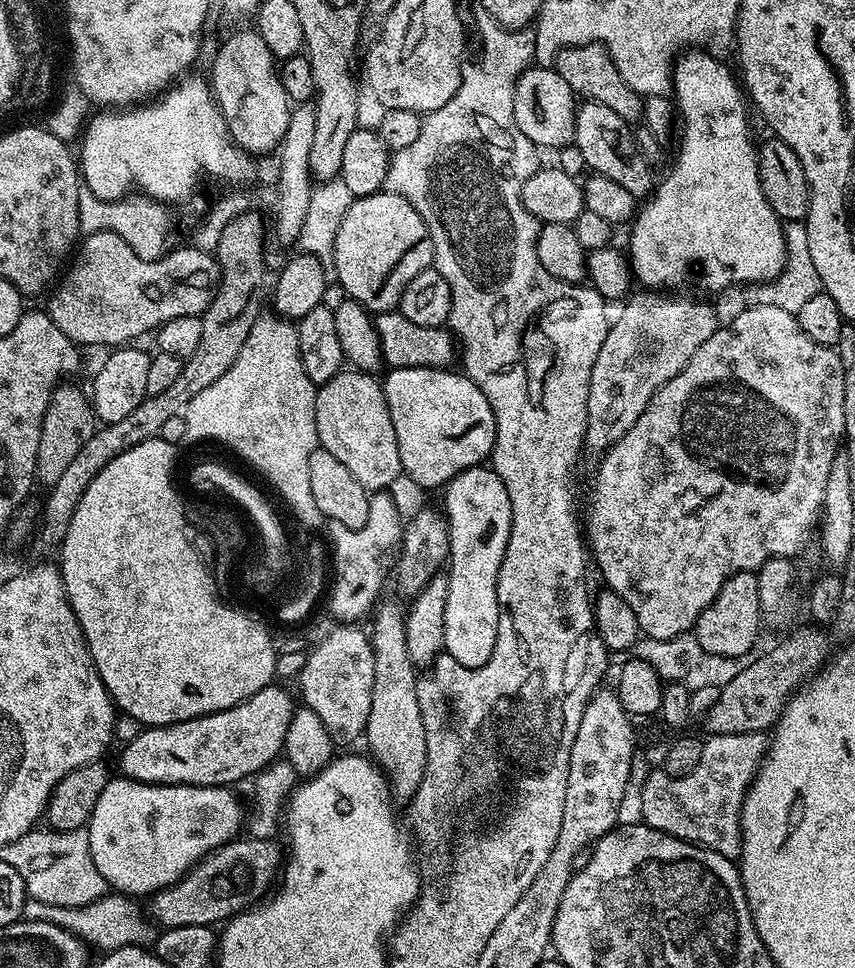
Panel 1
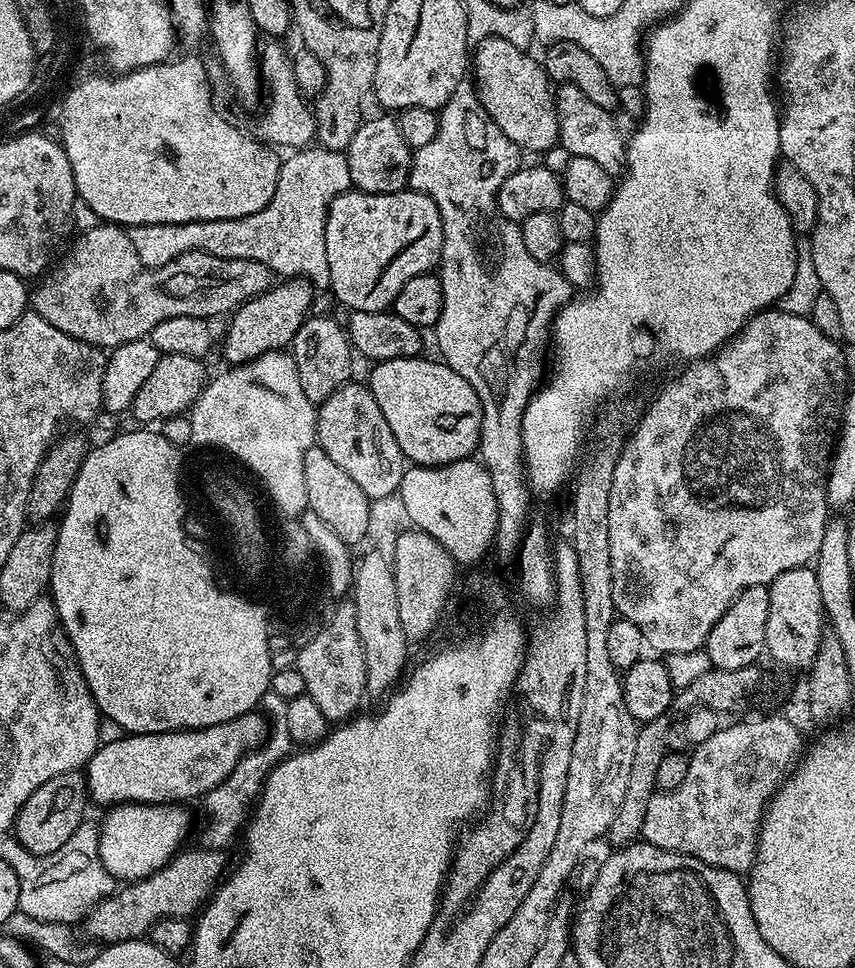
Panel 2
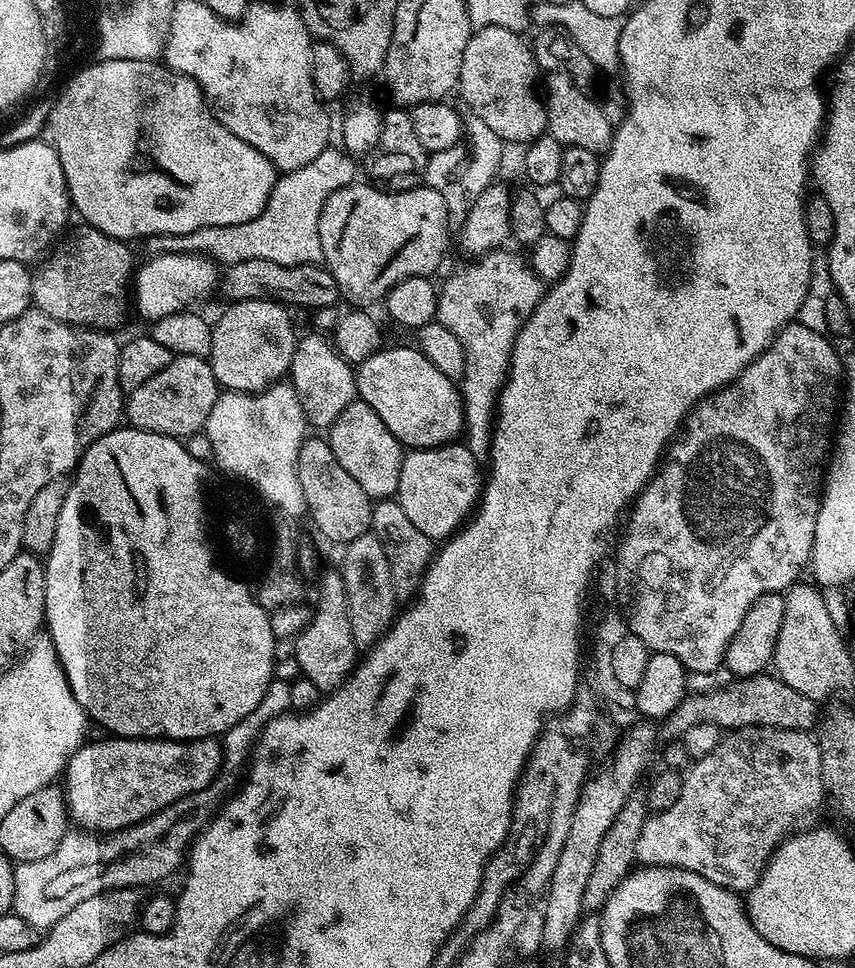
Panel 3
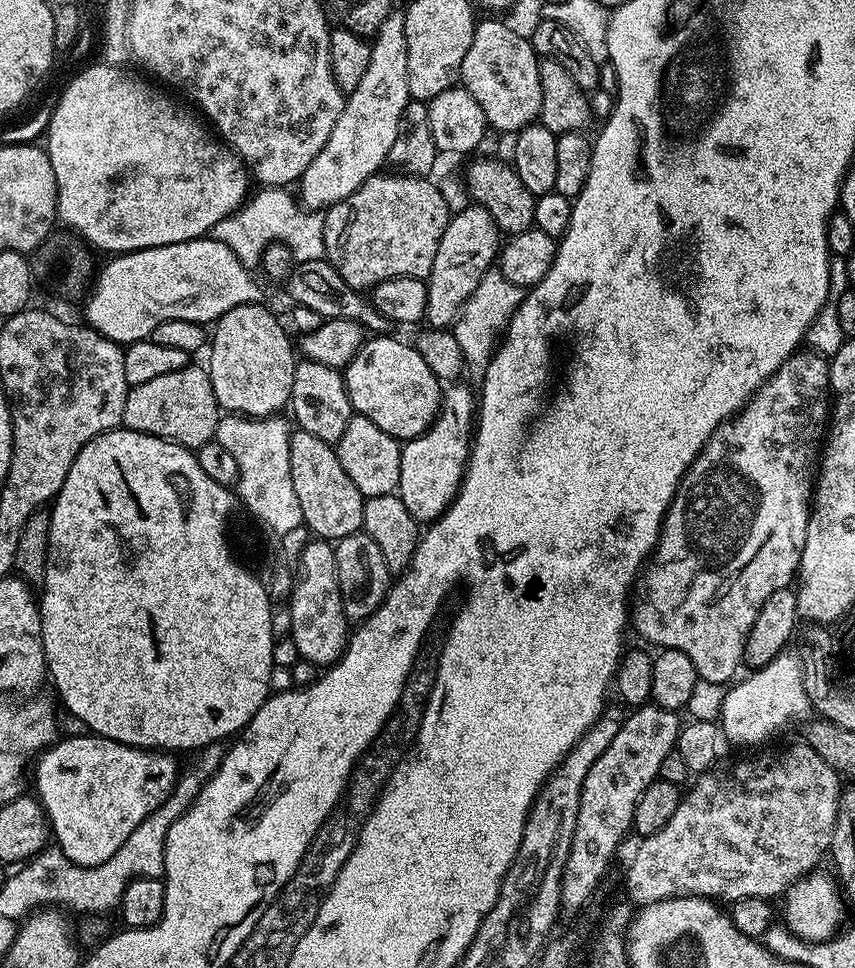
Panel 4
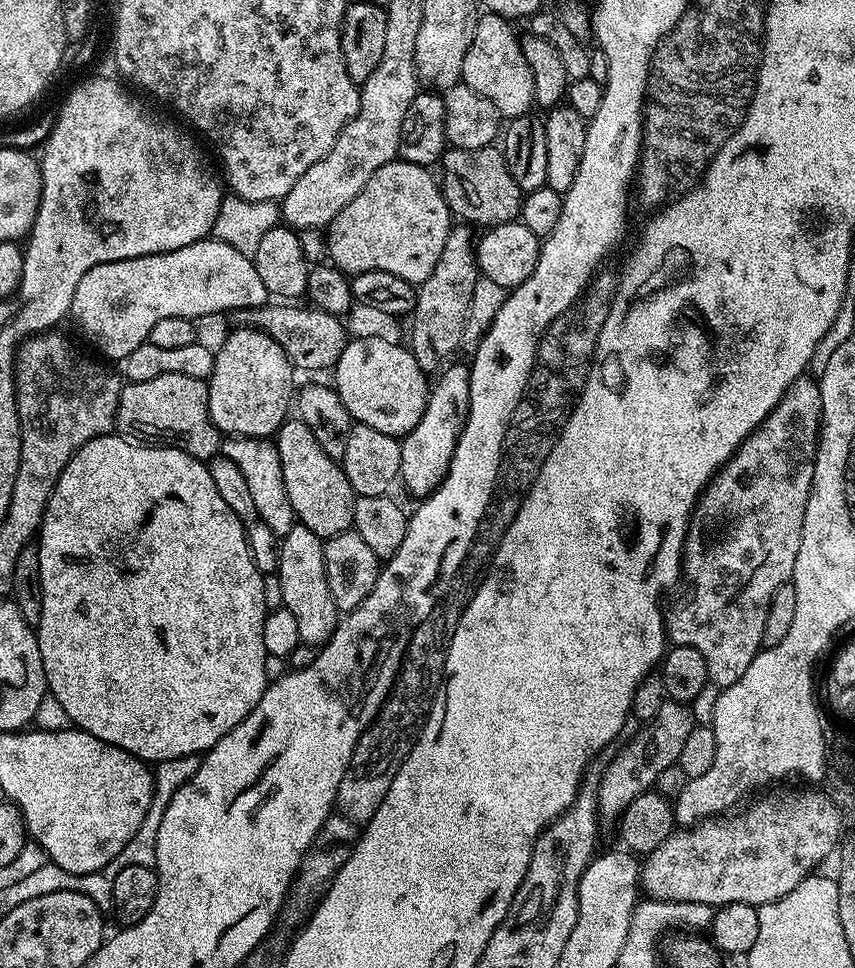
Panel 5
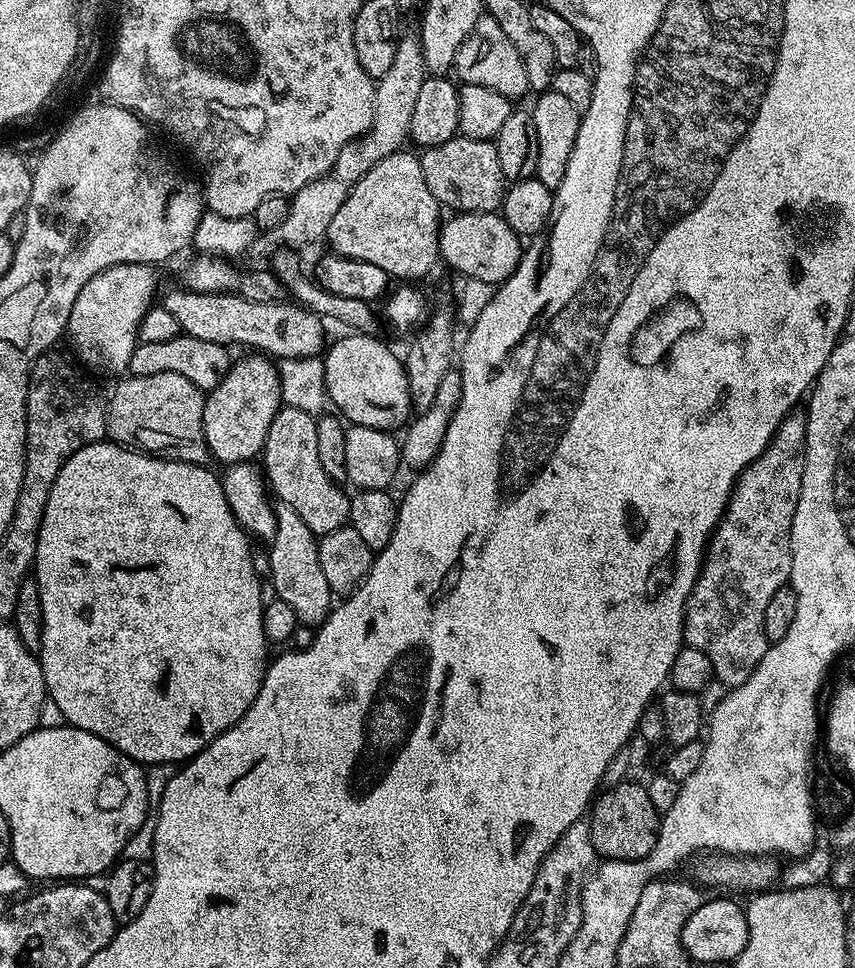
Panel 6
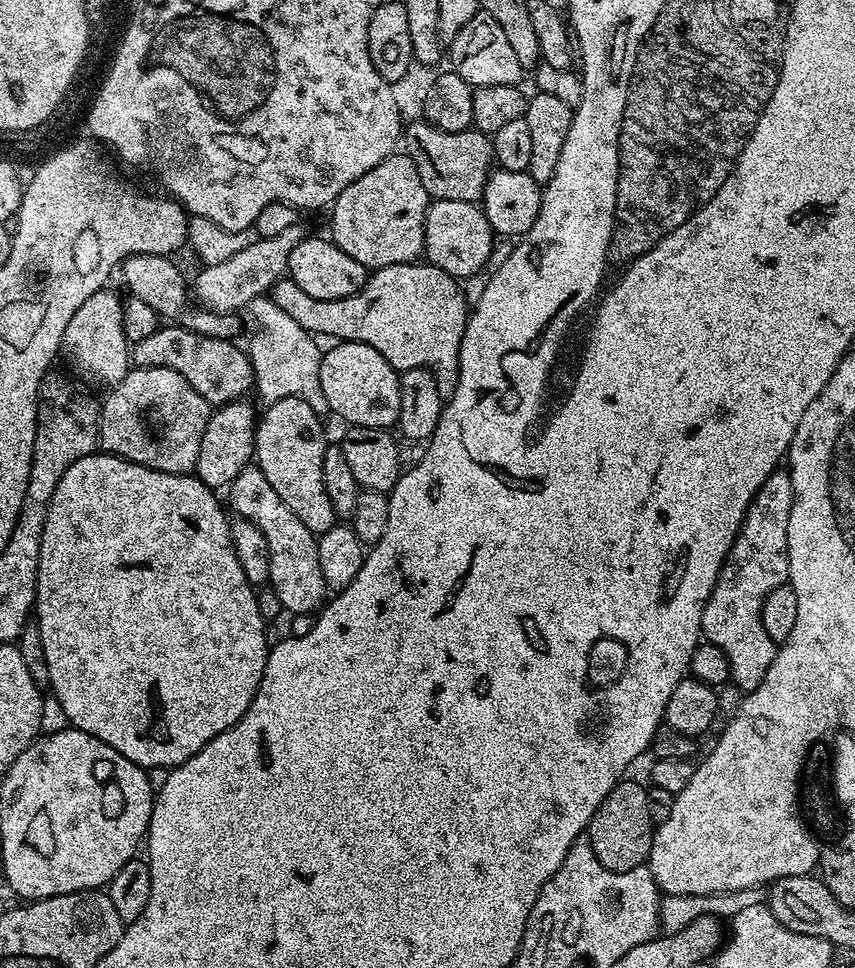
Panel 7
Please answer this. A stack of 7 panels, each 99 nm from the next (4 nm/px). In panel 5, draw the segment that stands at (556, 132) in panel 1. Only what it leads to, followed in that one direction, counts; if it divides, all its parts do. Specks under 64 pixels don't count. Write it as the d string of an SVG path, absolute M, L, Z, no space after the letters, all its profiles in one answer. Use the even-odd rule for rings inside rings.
M485 11L477 19L474 42L470 42L470 50L466 50L460 75L470 90L478 90L482 98L490 98L504 118L527 116L534 108L534 74L530 74L526 54L522 54L520 36L512 28L515 27L503 16Z

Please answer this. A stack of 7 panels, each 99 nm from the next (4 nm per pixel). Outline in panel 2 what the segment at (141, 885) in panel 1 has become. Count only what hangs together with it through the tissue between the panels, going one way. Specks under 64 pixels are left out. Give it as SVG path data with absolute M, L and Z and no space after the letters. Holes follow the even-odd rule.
M183 803L178 804L114 804L107 809L104 821L99 821L100 841L98 850L106 870L120 882L131 882L146 878L181 851L184 839L188 836L188 812Z

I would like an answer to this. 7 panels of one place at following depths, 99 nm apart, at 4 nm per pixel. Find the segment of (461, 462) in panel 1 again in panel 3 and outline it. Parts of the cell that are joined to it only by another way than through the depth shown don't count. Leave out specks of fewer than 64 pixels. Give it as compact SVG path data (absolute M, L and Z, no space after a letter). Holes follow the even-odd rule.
M385 346L370 358L366 358L366 362L359 364L355 369L355 374L357 397L365 400L375 410L378 418L386 422L386 430L390 430L390 434L394 434L396 441L405 449L437 448L443 444L453 443L459 437L456 435L459 432L461 435L465 431L464 402L459 387L446 374L442 374L418 347Z

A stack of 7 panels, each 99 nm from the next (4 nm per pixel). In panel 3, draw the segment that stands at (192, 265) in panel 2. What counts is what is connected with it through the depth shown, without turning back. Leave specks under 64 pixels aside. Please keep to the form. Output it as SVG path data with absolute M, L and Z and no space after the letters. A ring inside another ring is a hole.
M85 224L72 228L38 266L41 267L35 269L32 303L55 321L76 327L116 330L130 306L129 286L134 274L131 247ZM254 258L245 262L229 265L225 269L225 276L220 280L221 293L224 292L229 301L238 300L276 300L286 306L302 306L304 308L326 308L341 299L337 283L333 275L323 265L300 264L298 267L281 266L270 259Z

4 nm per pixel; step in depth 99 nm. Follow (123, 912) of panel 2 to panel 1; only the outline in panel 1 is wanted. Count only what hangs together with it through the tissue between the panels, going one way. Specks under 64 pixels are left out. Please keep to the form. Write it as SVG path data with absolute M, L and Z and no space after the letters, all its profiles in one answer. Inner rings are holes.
M237 838L231 840L229 844L214 849L209 856L203 856L190 871L185 872L184 877L179 882L170 885L168 888L163 888L162 891L151 897L151 919L161 929L181 928L182 926L202 926L206 928L216 926L216 923L219 925L221 922L227 922L233 916L237 916L238 913L253 907L269 895L270 889L277 883L278 873L282 868L282 848L281 845L279 848L276 843L275 839Z

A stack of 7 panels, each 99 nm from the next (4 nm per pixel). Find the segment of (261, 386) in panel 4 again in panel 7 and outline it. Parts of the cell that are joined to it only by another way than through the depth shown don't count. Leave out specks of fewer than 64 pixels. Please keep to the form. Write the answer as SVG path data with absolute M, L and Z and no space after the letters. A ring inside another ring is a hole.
M241 398L233 404L221 404L209 415L206 434L202 434L202 450L198 450L198 462L194 469L194 474L207 488L227 489L234 482L234 478L238 478L240 471L253 463L258 412L255 412L248 402L247 399Z

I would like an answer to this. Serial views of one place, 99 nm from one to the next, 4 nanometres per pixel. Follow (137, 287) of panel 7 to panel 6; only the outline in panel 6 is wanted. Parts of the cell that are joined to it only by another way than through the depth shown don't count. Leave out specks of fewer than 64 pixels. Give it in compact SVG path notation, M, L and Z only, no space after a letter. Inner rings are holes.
M181 290L166 293L164 300L162 296L162 306L174 314L183 335L202 338L206 342L218 342L225 346L245 344L248 350L272 358L319 357L326 348L325 321L309 310L301 310L292 302L271 304L247 300L230 292Z

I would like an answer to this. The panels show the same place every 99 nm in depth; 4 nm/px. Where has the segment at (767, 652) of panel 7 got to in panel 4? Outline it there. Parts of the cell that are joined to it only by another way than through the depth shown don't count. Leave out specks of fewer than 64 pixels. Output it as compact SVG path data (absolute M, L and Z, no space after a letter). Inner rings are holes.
M798 350L768 379L768 382L752 395L752 399L736 413L721 424L718 430L706 442L706 446L696 456L696 461L688 468L688 472L680 479L676 496L668 513L664 516L664 524L660 528L660 540L652 553L638 580L634 596L640 599L640 605L630 612L634 628L637 628L652 644L660 644L661 649L673 648L682 650L694 662L697 677L706 683L727 685L739 668L744 664L744 651L750 630L770 594L789 587L797 579L800 570L800 559L808 533L808 517L814 495L814 481L818 476L818 457L822 452L822 441L830 424L830 385L828 383L829 361L820 353L811 350Z

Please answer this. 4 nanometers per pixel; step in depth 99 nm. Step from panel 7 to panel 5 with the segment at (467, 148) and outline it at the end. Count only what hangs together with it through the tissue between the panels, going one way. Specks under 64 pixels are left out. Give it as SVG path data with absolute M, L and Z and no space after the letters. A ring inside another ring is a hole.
M489 146L478 150L449 147L439 161L439 168L440 191L444 193L444 200L453 217L460 219L461 216L464 219L461 221L472 226L508 224L519 217L522 193L514 178L510 178L510 170L506 170L504 153L499 147Z

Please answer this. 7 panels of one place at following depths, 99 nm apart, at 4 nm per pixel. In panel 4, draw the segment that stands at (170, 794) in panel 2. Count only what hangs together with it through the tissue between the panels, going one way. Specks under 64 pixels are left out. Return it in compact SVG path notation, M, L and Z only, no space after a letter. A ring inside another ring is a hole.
M88 734L84 736L68 736L57 739L54 746L49 746L35 757L36 789L34 795L43 806L48 816L48 826L54 837L55 847L64 853L66 858L78 866L93 868L110 858L138 830L138 826L174 790L178 767L177 757L163 750L149 750L126 746L122 742L114 742L105 736Z

